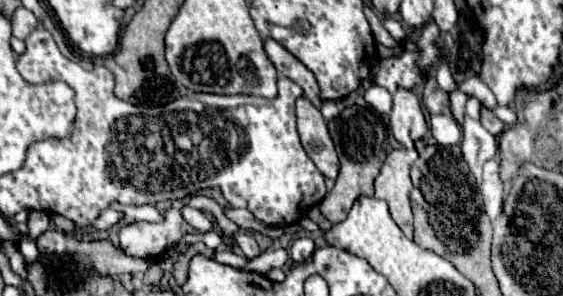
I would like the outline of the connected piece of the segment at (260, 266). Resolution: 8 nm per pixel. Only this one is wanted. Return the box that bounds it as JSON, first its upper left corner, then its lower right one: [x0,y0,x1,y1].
[244,249,288,275]

